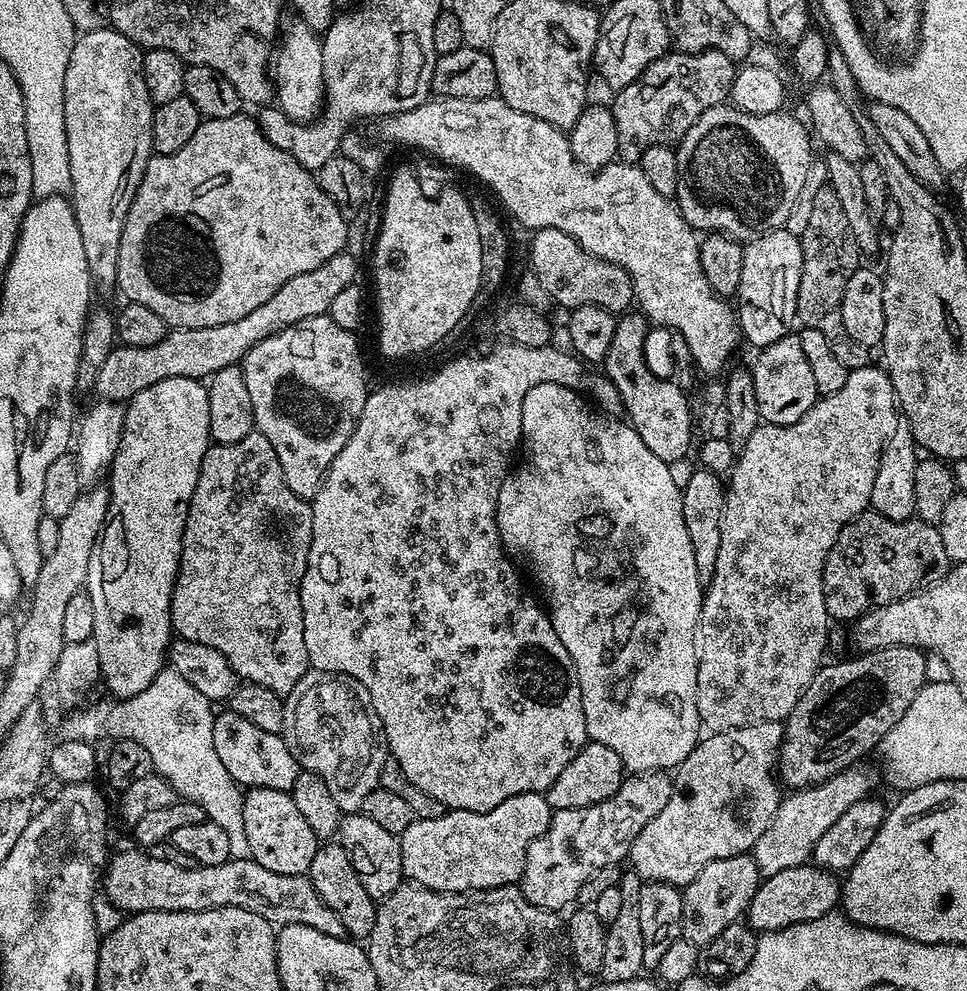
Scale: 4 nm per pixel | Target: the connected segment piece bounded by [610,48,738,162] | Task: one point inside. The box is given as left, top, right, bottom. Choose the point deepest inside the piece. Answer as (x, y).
(659, 107)

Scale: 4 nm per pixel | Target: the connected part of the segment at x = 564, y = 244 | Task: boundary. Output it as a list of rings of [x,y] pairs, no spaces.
[[[538,228],[531,233],[532,245],[528,248],[528,260],[532,263],[531,275],[542,282],[542,290],[546,290],[549,301],[553,305],[561,304],[565,310],[571,310],[578,306],[602,306],[602,310],[610,310],[614,314],[623,314],[633,307],[636,295],[630,274],[622,266],[614,262],[606,262],[590,250],[586,250],[570,234],[562,234],[562,230],[553,228]]]

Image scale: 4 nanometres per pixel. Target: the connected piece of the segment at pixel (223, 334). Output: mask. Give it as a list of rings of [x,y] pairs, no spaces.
[[[348,250],[339,252],[330,258],[330,262],[322,262],[318,270],[294,274],[294,278],[290,278],[290,282],[281,286],[271,298],[266,298],[262,306],[250,310],[250,314],[234,322],[226,322],[222,326],[173,328],[150,346],[129,344],[113,347],[96,375],[95,395],[106,400],[127,402],[142,390],[154,386],[154,382],[162,382],[166,378],[203,381],[226,366],[240,364],[244,355],[262,342],[262,338],[270,338],[298,322],[306,322],[306,318],[328,314],[334,297],[341,290],[346,290],[346,286],[357,283],[356,260],[350,253]]]

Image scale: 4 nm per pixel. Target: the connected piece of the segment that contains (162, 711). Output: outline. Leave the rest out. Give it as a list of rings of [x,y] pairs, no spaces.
[[[171,666],[161,670],[142,694],[125,700],[107,699],[93,708],[69,711],[63,739],[97,742],[103,736],[112,736],[138,742],[150,754],[153,769],[176,791],[177,797],[190,798],[191,803],[202,806],[207,819],[222,826],[230,842],[231,859],[249,859],[250,842],[246,842],[246,826],[242,826],[244,798],[214,750],[213,701],[200,694]]]

